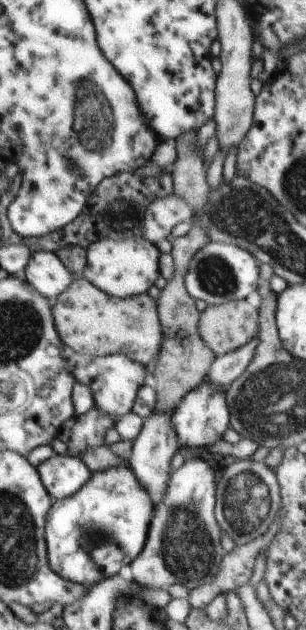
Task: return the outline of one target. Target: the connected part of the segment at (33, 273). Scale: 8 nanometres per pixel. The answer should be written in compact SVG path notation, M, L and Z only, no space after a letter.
M51 251L32 253L25 266L26 282L47 299L57 298L65 288L69 288L74 276Z

